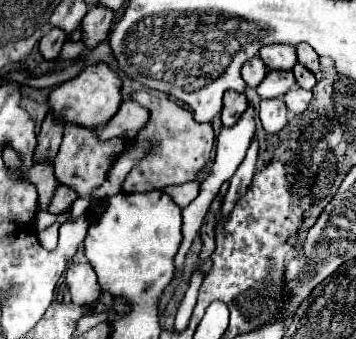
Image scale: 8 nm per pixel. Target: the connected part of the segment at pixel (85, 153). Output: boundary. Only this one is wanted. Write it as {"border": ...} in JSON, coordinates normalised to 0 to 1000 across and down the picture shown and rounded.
{"border":[[[185,375],[180,416],[169,428],[169,445],[152,469],[152,516],[169,546],[185,546],[219,569],[219,581],[258,575],[264,558],[275,558],[298,534],[298,510],[309,487],[337,463],[337,451],[360,434],[354,410],[309,410],[298,422],[281,422],[270,404],[270,386],[230,381],[230,375]]]}

